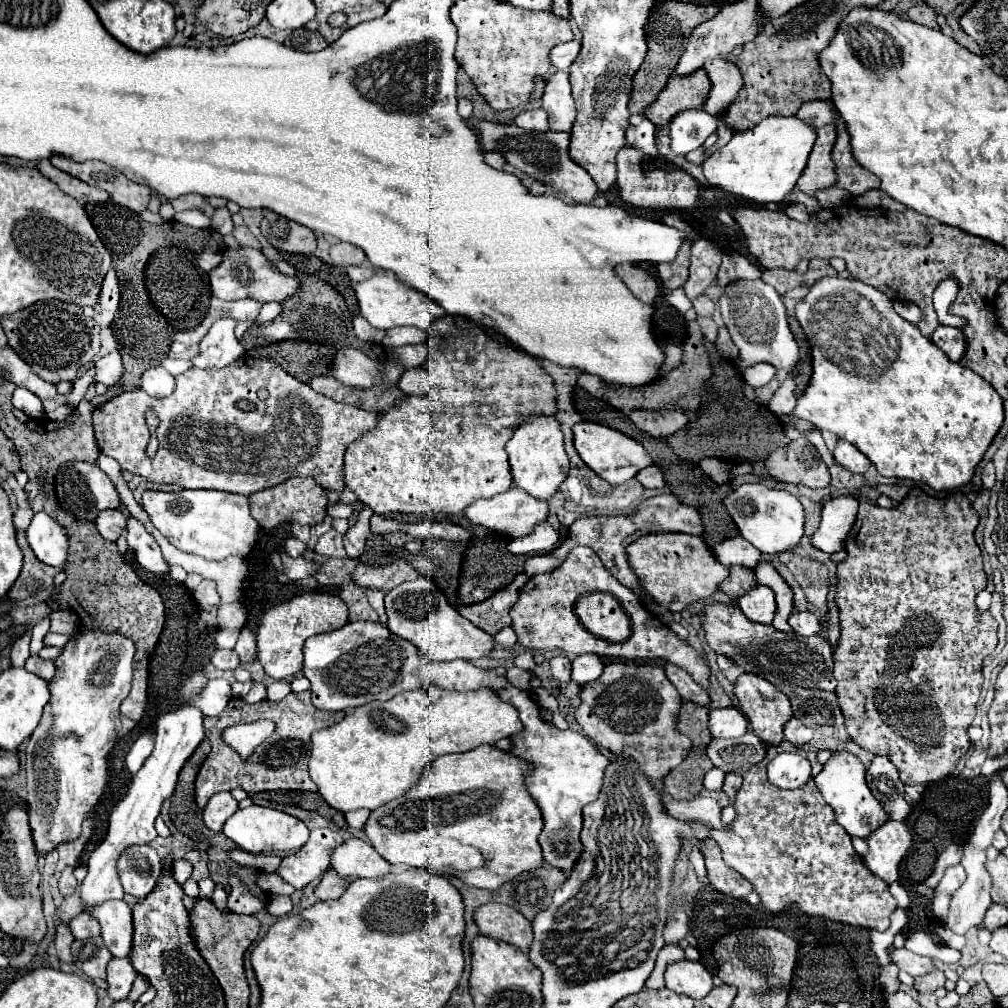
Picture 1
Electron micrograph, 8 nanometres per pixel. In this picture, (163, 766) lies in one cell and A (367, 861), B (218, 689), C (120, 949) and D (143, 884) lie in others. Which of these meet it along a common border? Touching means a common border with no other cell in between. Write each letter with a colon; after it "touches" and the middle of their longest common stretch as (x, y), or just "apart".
A: apart
B: touches (194, 695)
C: touches (104, 902)
D: touches (118, 862)

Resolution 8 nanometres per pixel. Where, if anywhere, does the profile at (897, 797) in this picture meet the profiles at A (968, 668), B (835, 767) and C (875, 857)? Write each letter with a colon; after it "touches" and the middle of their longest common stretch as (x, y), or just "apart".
A: touches (893, 764)
B: touches (875, 795)
C: touches (899, 819)

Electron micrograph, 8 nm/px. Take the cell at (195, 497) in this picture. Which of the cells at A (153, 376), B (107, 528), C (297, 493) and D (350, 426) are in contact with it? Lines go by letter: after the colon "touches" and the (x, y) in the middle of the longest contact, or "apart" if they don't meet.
A: apart
B: apart
C: touches (251, 513)
D: touches (216, 489)

